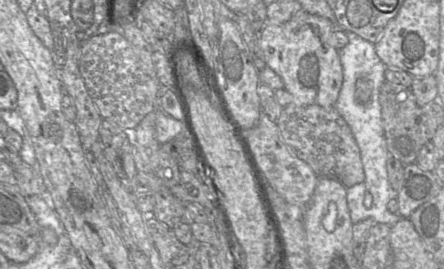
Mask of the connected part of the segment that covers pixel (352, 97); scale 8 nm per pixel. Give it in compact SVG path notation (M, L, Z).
M345 31L348 43L339 50L339 58L343 68L343 83L334 108L350 127L360 149L365 179L362 183L347 188L347 203L353 224L366 219L374 219L377 223L394 225L403 218L387 209L388 202L396 196L387 174L387 160L390 156L382 120L382 108L379 94L386 82L387 67L375 52L374 44L359 35Z

